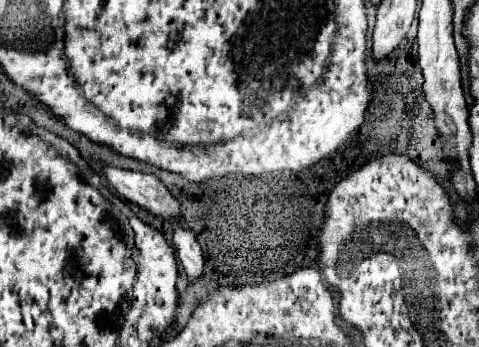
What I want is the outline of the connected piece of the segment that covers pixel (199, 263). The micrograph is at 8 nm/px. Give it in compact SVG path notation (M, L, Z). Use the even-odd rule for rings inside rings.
M174 226L174 244L178 250L178 258L184 266L184 272L188 276L188 282L198 280L204 272L204 256L202 256L198 242L196 242L194 232Z

